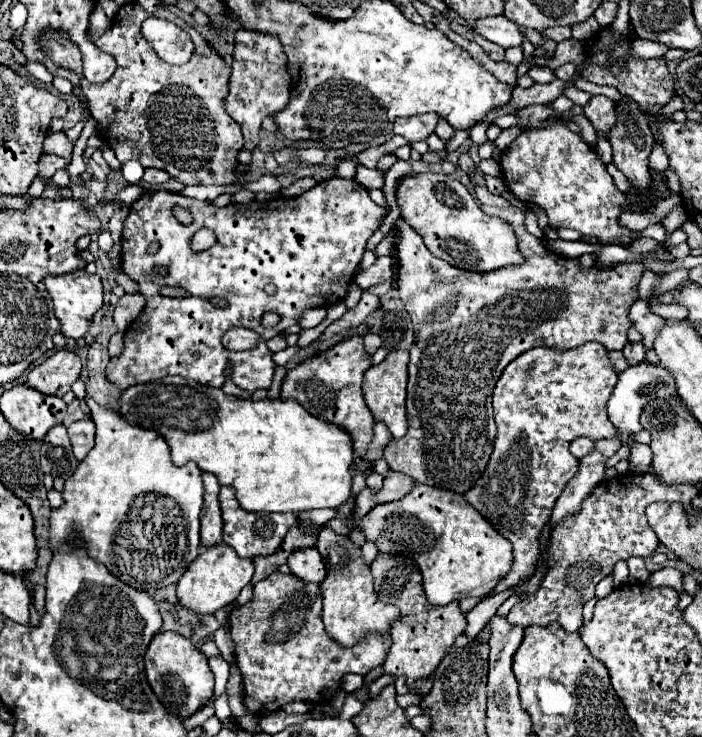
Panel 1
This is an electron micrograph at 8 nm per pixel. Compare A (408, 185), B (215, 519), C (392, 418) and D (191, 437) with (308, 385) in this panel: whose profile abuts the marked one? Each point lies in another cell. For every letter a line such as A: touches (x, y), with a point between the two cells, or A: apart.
A: apart
B: apart
C: touches (364, 397)
D: touches (325, 421)

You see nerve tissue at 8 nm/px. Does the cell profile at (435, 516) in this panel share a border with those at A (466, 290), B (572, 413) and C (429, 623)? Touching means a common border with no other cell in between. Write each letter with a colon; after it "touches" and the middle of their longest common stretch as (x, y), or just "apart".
A: touches (440, 488)
B: touches (498, 532)
C: touches (421, 577)

